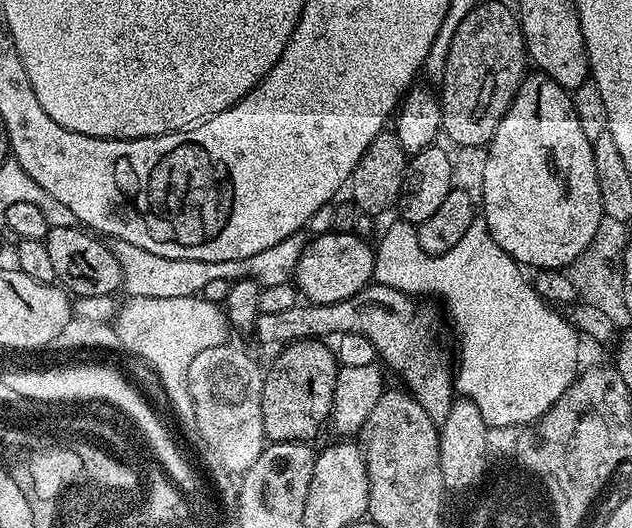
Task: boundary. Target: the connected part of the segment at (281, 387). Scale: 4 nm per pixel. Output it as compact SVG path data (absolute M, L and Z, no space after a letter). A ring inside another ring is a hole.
M295 339L284 344L279 358L266 370L263 379L263 394L261 395L261 415L263 416L263 431L268 442L302 441L310 442L310 437L319 433L322 425L328 424L334 408L334 384L340 364L335 360L335 351L330 344L319 339Z

